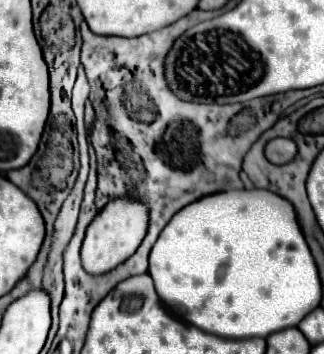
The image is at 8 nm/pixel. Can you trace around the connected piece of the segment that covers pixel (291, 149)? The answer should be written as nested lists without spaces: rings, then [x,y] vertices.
[[[274,138],[266,144],[266,158],[272,164],[286,164],[298,152],[298,146],[292,138]]]

